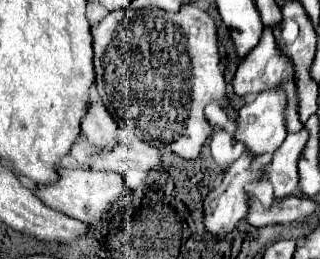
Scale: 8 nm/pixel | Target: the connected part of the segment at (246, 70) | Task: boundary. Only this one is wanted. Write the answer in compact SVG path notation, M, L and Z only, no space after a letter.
M263 26L259 44L243 58L237 68L237 74L233 78L233 90L237 96L251 98L257 92L273 86L293 86L295 100L299 100L297 86L293 80L293 62L289 62L289 58L285 58L285 54L277 50L277 42L271 28Z

